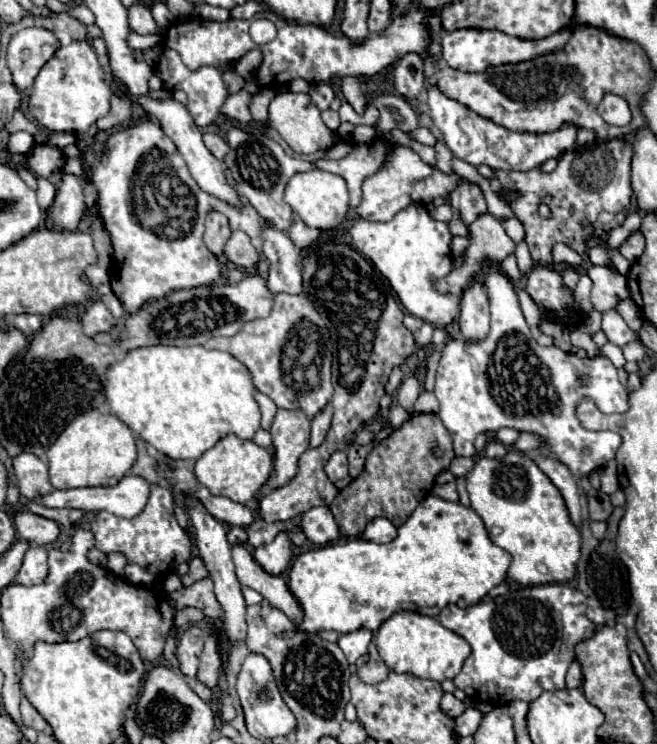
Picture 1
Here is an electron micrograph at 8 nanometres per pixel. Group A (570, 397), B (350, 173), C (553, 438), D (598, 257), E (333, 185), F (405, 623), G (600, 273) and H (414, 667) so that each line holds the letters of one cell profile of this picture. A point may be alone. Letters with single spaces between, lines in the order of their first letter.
A C
B
D
E
F H
G

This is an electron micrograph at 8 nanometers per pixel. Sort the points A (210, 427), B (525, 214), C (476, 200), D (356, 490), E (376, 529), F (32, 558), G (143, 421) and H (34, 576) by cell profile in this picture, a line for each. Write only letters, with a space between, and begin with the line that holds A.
A G
B
C
D
E
F H

